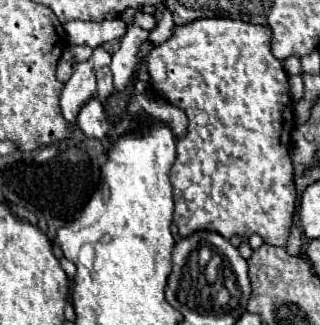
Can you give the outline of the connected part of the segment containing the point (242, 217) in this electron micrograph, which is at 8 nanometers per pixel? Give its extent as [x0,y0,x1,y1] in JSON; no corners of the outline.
[145,17,295,245]

